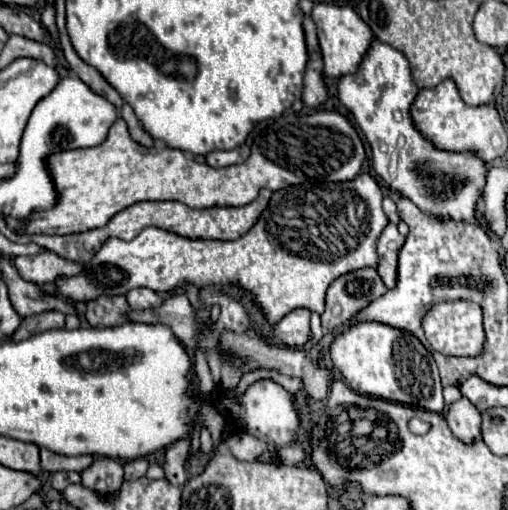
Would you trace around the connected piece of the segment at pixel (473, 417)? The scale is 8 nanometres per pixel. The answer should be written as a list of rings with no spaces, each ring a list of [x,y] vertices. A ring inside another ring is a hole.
[[[465,397],[447,407],[447,423],[453,435],[463,443],[481,439],[481,413]]]

